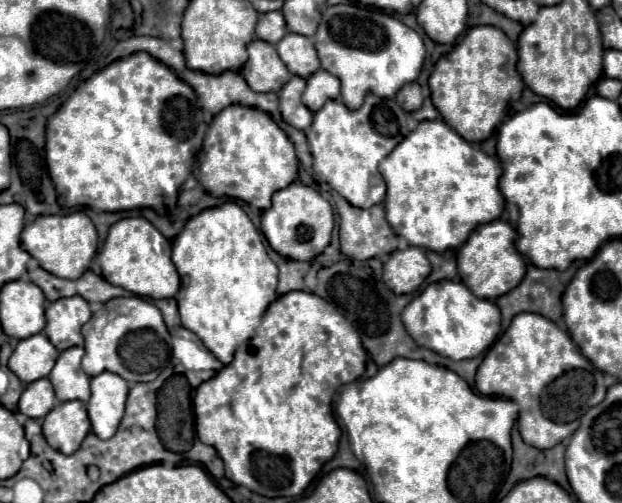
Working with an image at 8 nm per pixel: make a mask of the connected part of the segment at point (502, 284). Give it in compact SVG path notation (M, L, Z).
M491 221L479 225L467 239L467 243L457 251L457 269L463 283L483 299L497 299L511 289L515 289L527 269L527 261L515 249L517 231L505 221Z

